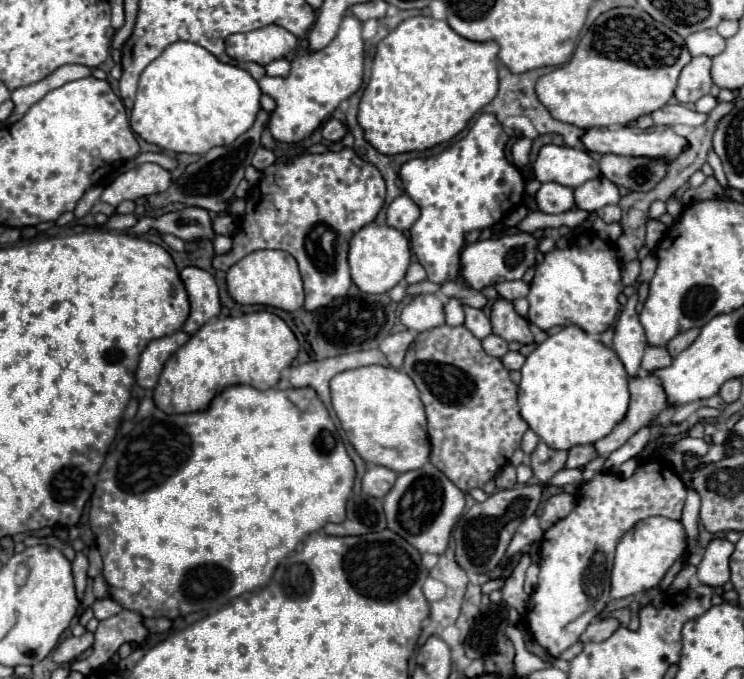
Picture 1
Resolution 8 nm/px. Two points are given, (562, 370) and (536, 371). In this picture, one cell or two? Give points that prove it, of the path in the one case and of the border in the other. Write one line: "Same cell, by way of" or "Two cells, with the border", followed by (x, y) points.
Same cell, by way of (549, 372)

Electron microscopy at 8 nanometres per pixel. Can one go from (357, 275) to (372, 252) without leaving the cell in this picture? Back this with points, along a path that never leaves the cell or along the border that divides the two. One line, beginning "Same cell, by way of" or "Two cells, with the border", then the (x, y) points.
Same cell, by way of (369, 263)

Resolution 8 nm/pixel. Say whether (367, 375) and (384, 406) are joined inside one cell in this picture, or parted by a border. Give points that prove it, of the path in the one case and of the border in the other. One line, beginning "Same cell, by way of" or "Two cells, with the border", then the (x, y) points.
Same cell, by way of (374, 398)

